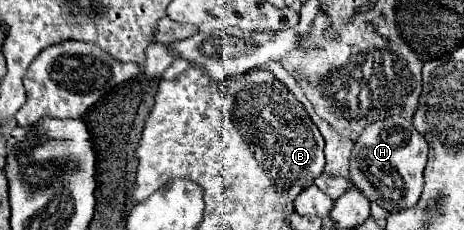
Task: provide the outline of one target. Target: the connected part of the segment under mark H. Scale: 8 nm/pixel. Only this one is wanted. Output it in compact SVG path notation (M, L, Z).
M389 116L369 124L353 144L349 180L361 190L361 194L379 204L389 212L399 212L401 208L411 208L417 204L423 188L423 170L427 164L429 144L413 128L411 120L403 116Z

